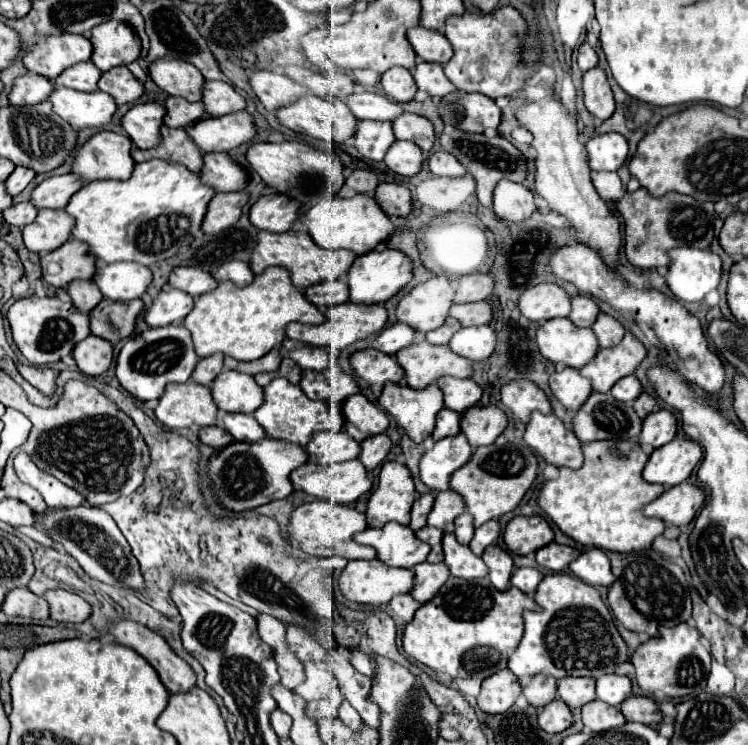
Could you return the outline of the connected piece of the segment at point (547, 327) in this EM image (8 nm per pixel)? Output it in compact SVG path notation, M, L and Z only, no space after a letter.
M550 319L538 327L536 333L540 353L552 361L566 367L580 369L594 359L598 351L598 341L592 329L576 327L570 319Z

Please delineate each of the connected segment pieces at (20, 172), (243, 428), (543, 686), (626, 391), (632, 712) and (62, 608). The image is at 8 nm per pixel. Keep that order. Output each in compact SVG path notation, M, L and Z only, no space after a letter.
M16 167L10 175L8 175L8 179L4 181L4 187L6 187L6 193L8 195L18 195L30 181L32 181L32 177L34 177L36 173L32 171L32 169L28 169L28 167Z
M228 413L224 417L224 429L234 437L234 441L252 443L266 435L254 417L244 415L244 413Z
M534 675L532 681L522 689L522 695L528 699L534 707L544 707L556 697L556 681L554 677L546 675Z
M630 375L630 377L624 377L622 381L618 381L618 385L614 385L614 389L610 393L618 401L634 401L642 393L642 385L634 375Z
M636 695L628 697L622 703L622 715L626 717L626 721L650 725L650 727L656 727L662 721L658 703L652 701L650 697L636 697Z
M50 589L44 593L50 605L50 619L60 623L82 623L90 615L90 605L72 591Z

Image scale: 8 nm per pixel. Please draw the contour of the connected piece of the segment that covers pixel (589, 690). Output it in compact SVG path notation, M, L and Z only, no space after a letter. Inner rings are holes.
M564 677L562 681L558 681L558 697L568 707L582 707L582 705L586 705L586 703L596 699L594 679Z

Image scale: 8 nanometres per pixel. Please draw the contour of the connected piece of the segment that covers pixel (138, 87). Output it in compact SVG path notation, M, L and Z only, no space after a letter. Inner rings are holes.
M118 67L118 69L110 69L110 71L102 73L102 77L98 81L98 89L112 95L118 107L124 103L136 101L144 93L142 83L138 79L134 79L126 67Z

